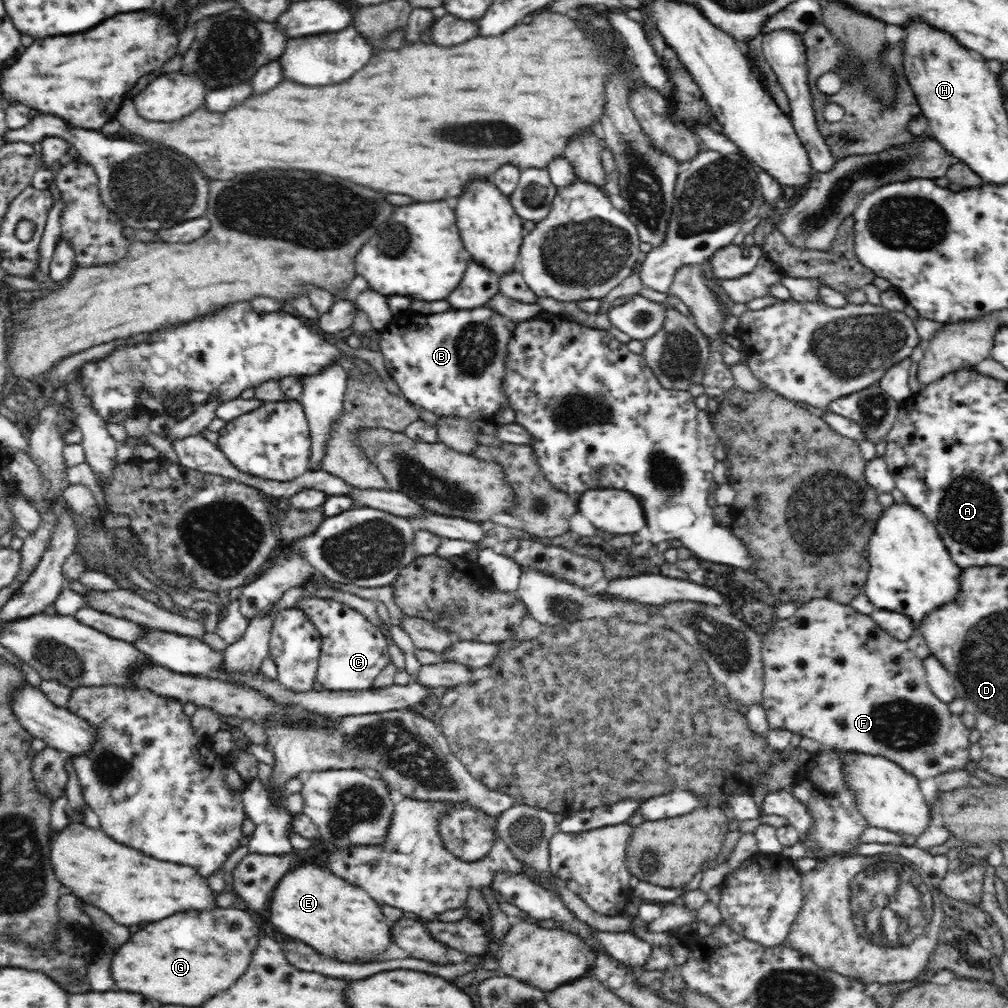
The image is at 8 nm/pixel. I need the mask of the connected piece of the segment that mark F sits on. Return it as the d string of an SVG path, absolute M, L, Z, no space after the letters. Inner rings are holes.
M810 598L810 600L798 605L796 614L788 619L777 619L771 629L763 638L762 655L762 678L764 686L762 690L765 713L769 720L770 729L788 729L793 734L801 737L807 736L822 744L822 747L854 750L857 753L871 754L872 756L891 759L896 765L919 781L929 778L936 778L939 774L947 773L950 770L964 769L968 761L968 750L970 748L970 729L962 723L959 715L954 715L948 709L948 703L942 702L932 691L927 683L923 659L918 658L907 646L906 642L893 638L883 628L880 628L871 615L863 615L851 604L838 602L833 599Z

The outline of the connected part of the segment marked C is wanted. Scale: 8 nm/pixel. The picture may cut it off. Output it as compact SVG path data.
M304 598L298 608L305 612L321 636L321 653L316 679L326 690L372 689L374 679L390 664L388 640L372 626L360 612L340 604L336 600Z

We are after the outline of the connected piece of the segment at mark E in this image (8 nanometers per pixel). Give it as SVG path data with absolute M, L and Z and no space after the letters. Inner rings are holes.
M304 864L284 874L272 893L270 922L280 932L340 962L374 962L392 944L380 904L362 887L324 870L325 866Z

